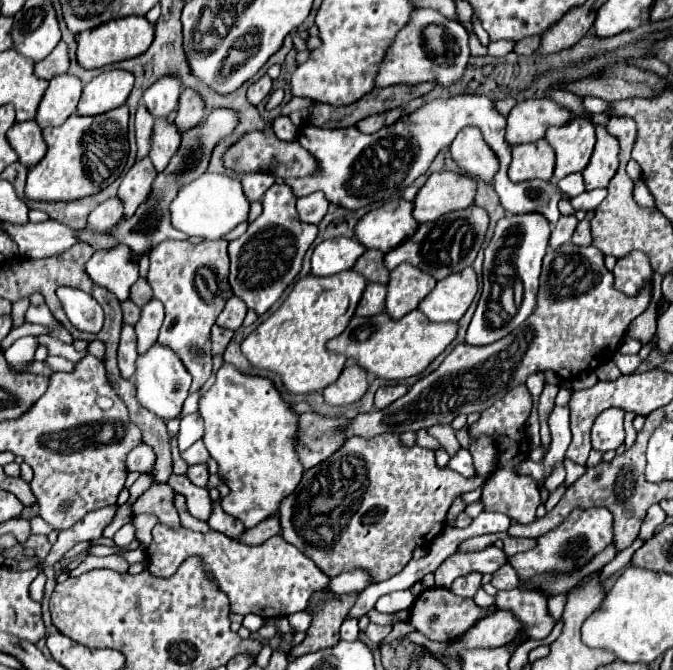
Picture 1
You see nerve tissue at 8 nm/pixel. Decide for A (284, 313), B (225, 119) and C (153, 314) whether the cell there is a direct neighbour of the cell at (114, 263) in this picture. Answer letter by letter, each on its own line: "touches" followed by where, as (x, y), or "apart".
A: apart
B: touches (128, 247)
C: apart

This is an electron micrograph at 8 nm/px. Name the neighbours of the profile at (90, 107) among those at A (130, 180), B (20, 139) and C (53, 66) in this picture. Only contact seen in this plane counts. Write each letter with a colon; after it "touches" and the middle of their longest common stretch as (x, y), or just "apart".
A: apart
B: apart
C: apart

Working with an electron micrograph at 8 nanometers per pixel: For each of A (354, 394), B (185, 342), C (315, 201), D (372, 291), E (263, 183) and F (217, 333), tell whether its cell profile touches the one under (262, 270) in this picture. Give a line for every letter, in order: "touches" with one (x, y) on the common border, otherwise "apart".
A: apart
B: touches (229, 269)
C: touches (299, 217)
D: apart
E: touches (266, 190)
F: apart

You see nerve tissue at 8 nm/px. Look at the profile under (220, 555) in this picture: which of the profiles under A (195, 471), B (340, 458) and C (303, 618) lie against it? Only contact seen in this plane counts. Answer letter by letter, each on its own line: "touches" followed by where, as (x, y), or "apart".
A: apart
B: touches (304, 555)
C: touches (295, 612)

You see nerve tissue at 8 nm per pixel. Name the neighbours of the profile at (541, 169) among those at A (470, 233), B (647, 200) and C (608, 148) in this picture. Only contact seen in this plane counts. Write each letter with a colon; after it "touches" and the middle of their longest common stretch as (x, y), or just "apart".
A: apart
B: apart
C: apart

